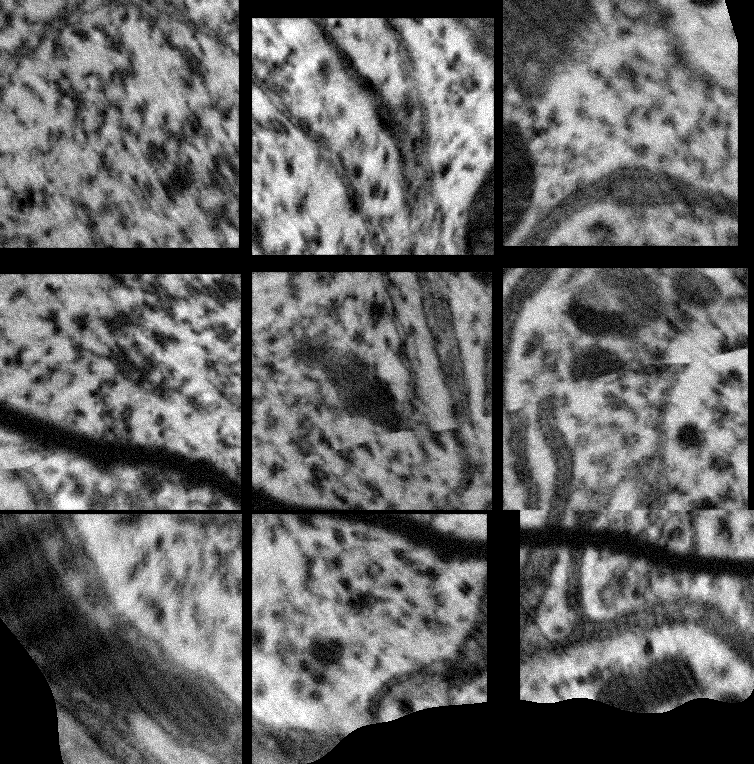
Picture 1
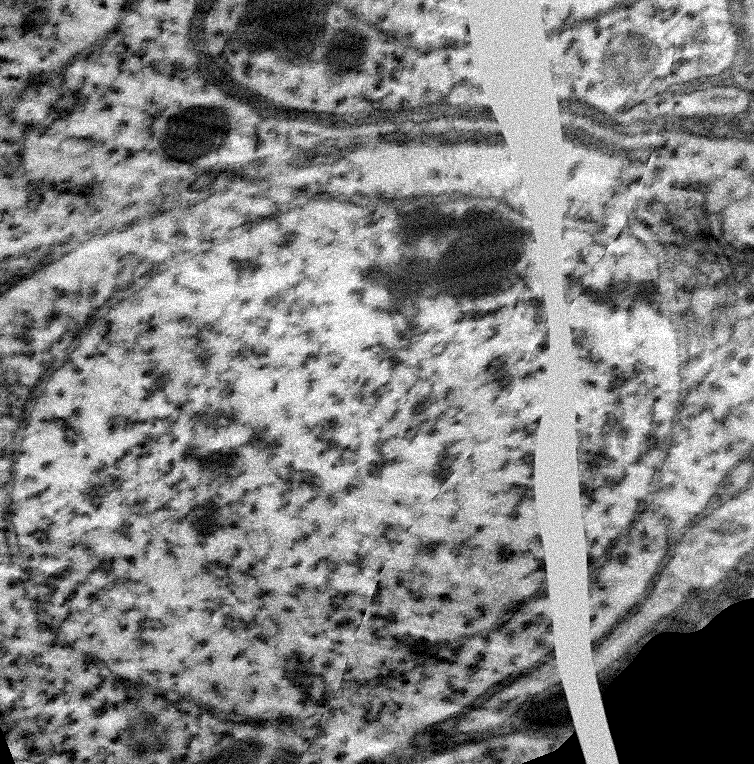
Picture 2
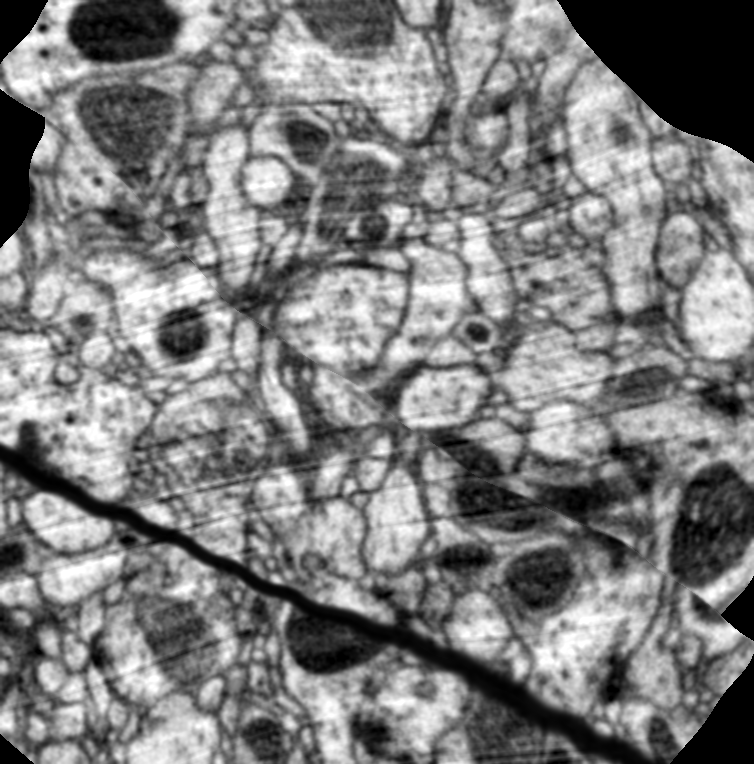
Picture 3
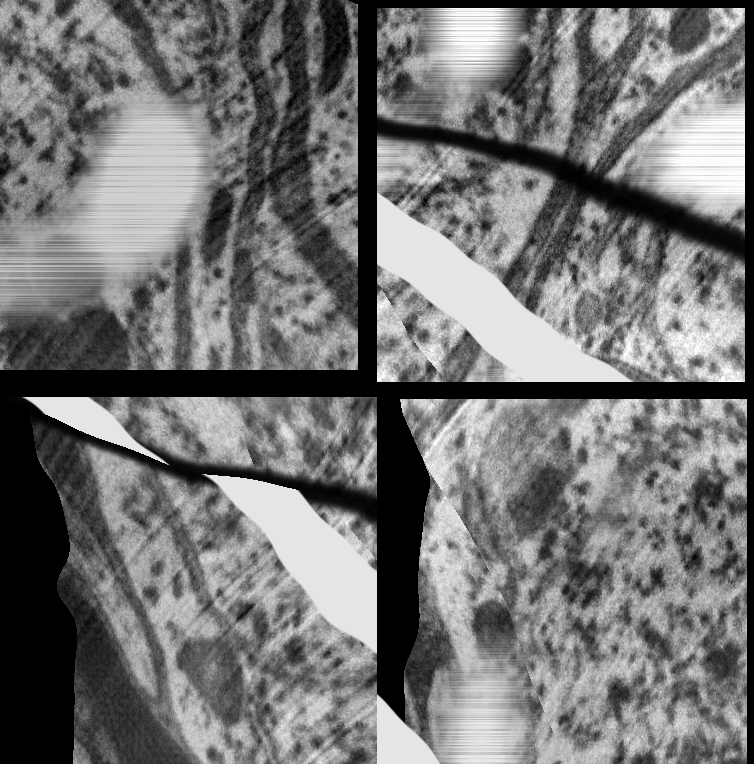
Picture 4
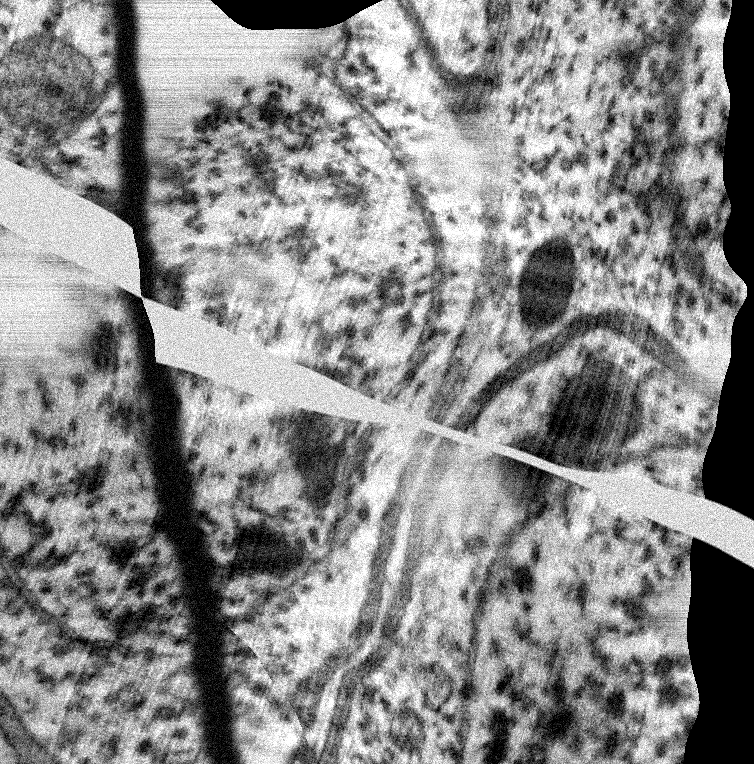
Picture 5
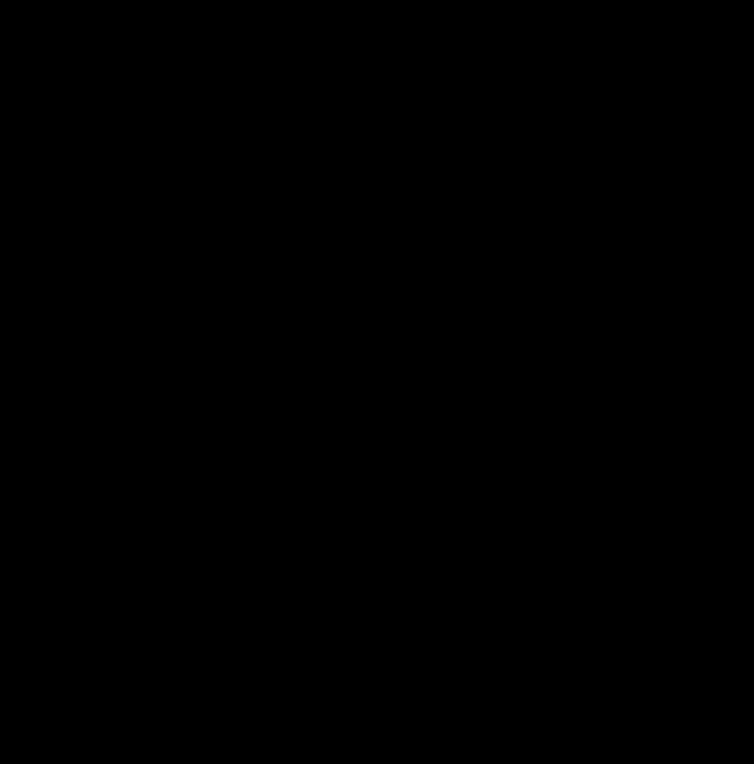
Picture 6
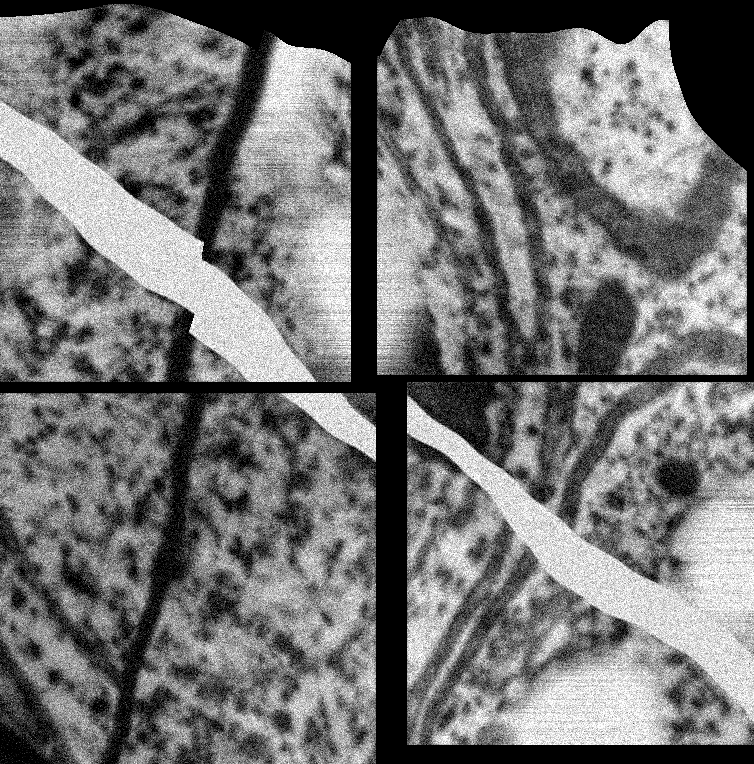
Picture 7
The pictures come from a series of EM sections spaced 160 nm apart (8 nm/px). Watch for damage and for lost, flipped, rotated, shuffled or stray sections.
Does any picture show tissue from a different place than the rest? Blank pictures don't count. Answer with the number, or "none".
3

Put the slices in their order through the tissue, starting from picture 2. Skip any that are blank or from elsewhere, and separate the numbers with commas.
2, 5, 1, 7, 4

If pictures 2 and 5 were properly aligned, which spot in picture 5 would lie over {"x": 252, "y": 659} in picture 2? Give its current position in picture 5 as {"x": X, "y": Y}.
{"x": 71, "y": 180}

